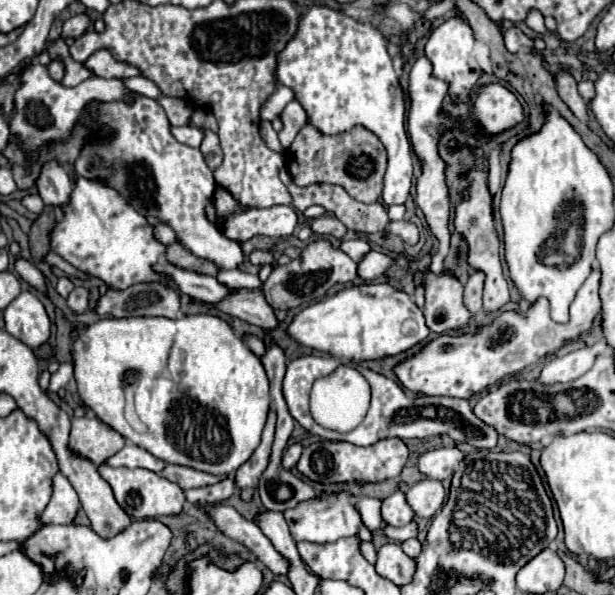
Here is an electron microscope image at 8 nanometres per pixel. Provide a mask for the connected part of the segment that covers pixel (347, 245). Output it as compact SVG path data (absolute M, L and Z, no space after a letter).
M343 239L339 249L347 253L353 261L359 261L369 251L369 243L365 239Z

